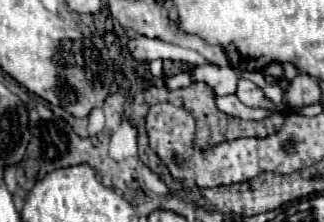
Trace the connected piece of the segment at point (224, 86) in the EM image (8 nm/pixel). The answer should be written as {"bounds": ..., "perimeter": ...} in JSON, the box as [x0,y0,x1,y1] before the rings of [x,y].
{"bounds":[188,65,236,97],"perimeter":[[[194,65],[188,69],[188,75],[192,77],[192,81],[204,81],[208,83],[218,97],[224,95],[232,95],[236,91],[236,75],[232,71],[232,67],[220,67],[220,65]]]}

